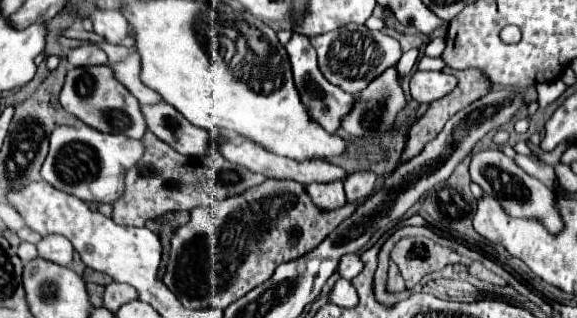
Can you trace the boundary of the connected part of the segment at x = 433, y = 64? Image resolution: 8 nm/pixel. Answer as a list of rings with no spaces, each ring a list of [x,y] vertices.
[[[423,56],[423,60],[419,62],[419,70],[443,70],[443,68],[445,68],[445,60],[441,58]]]

